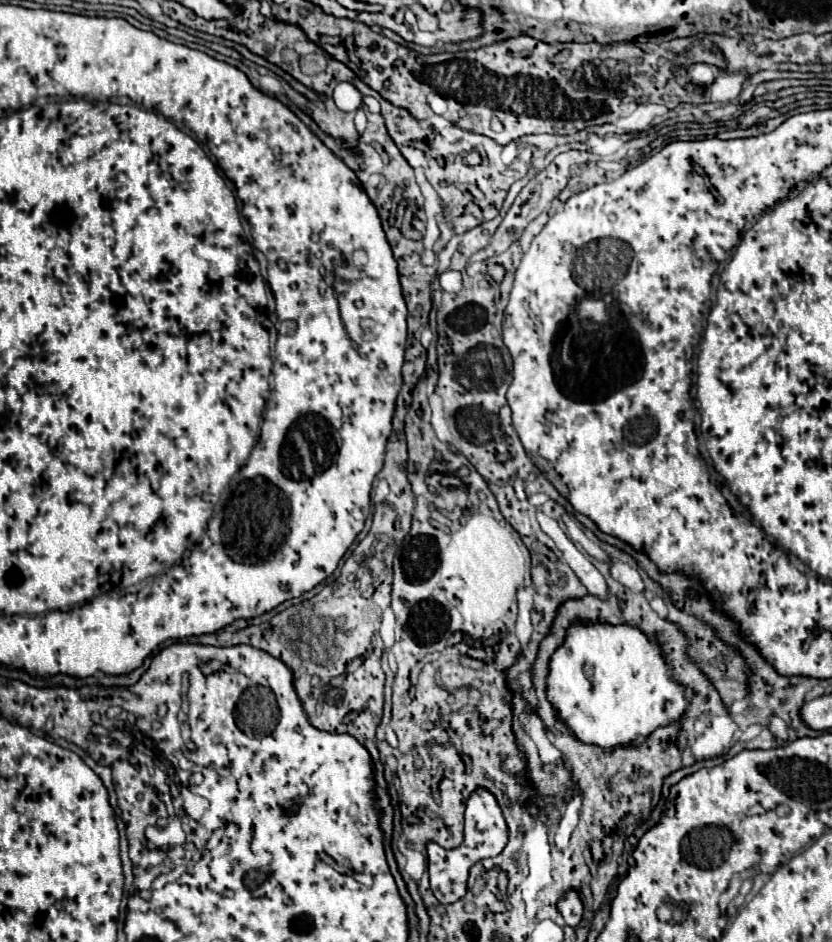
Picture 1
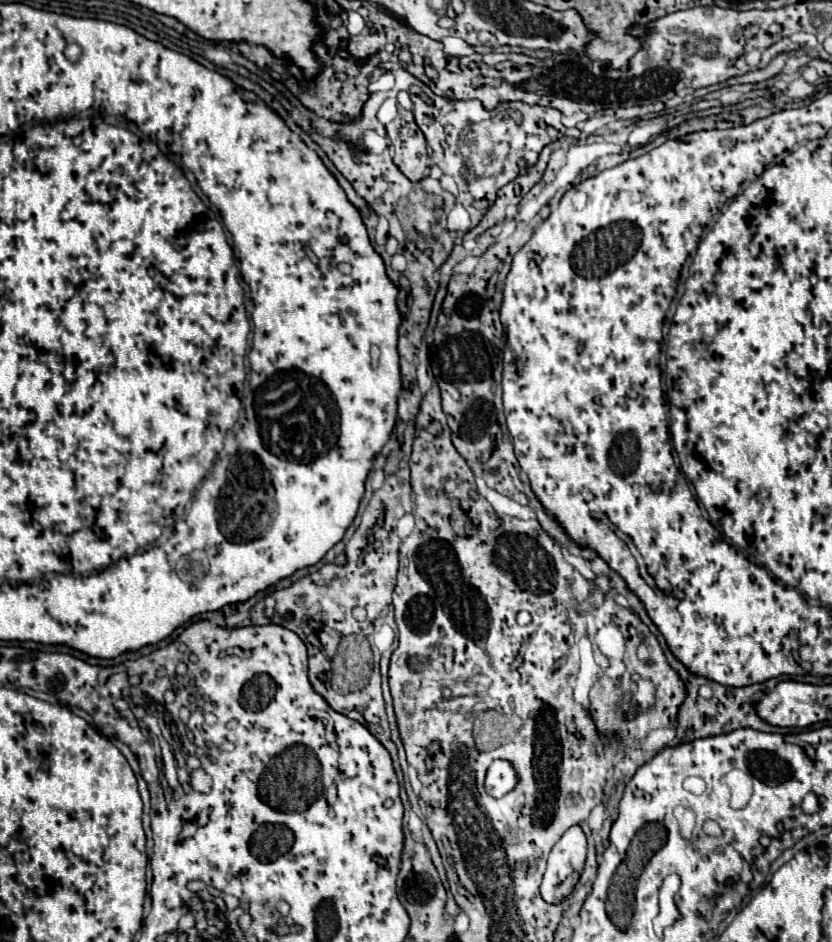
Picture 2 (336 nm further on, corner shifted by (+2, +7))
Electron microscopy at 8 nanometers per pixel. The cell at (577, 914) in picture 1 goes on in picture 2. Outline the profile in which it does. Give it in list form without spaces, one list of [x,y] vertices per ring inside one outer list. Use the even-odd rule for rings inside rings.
[[[571,826],[553,846],[541,882],[541,896],[549,904],[563,902],[579,882],[587,855],[587,841],[579,826]]]

